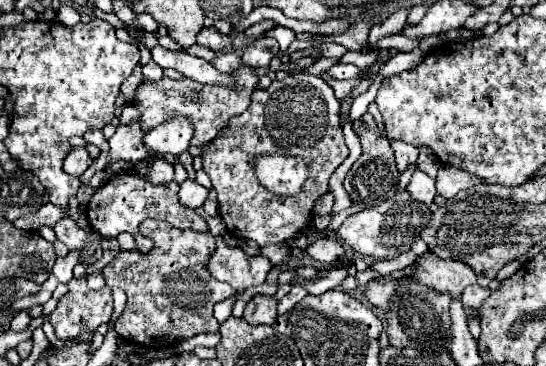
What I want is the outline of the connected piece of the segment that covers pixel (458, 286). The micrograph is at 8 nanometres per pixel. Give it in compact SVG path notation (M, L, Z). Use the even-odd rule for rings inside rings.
M426 252L416 262L416 272L410 276L416 282L434 288L436 292L450 292L452 298L462 294L466 286L476 284L474 270L458 260L442 260Z

